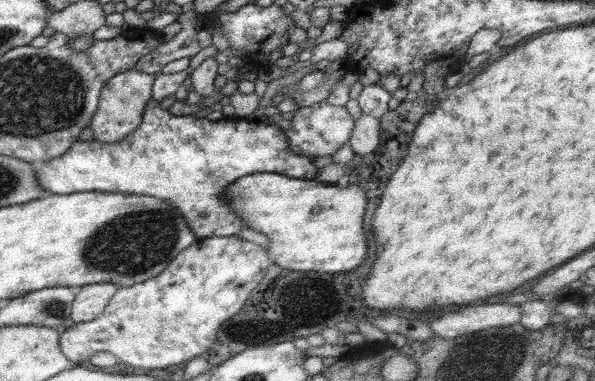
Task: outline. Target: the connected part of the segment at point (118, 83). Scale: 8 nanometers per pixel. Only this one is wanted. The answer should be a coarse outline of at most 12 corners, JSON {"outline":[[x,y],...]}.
{"outline":[[136,68],[109,78],[89,127],[119,142],[143,120],[154,75]]}

